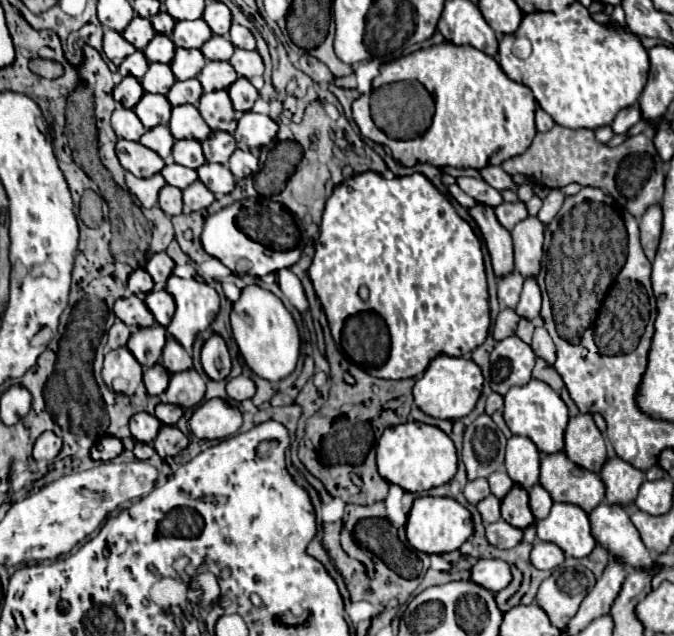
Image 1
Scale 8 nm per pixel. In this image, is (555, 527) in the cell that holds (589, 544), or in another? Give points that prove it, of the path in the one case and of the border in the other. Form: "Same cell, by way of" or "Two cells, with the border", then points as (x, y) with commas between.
Same cell, by way of (574, 541), (560, 530)

